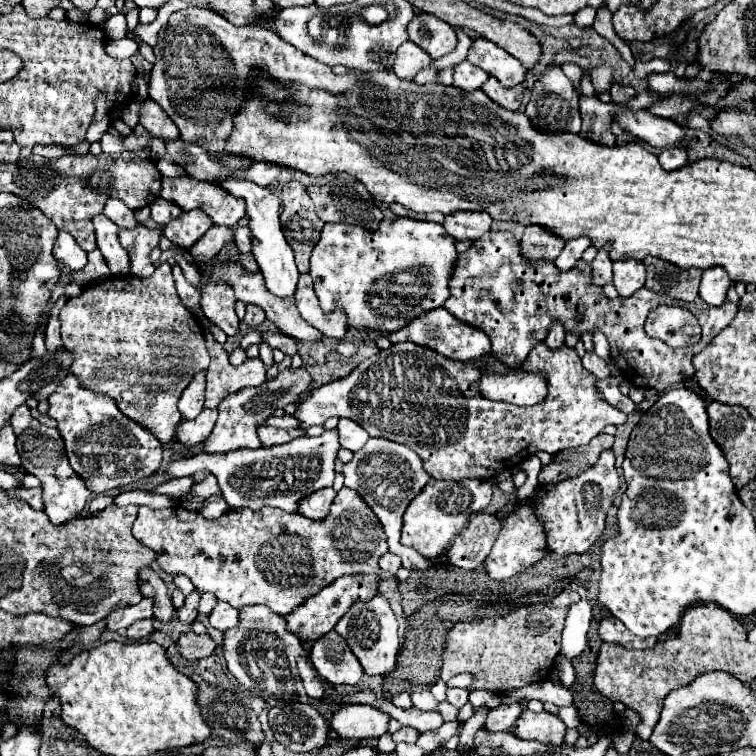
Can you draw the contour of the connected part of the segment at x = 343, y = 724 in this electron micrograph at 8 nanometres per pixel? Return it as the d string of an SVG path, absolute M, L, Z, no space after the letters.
M348 704L336 710L336 716L332 716L330 726L340 738L366 740L380 738L384 732L388 732L388 720L390 716L372 706Z

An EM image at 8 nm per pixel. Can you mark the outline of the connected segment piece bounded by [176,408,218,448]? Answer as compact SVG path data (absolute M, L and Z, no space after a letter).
M204 408L194 420L184 420L180 426L178 426L178 432L176 432L176 438L186 446L196 446L200 442L204 442L214 424L218 420L218 410L210 410L210 408Z

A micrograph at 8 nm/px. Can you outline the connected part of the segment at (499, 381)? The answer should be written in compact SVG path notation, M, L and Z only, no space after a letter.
M484 374L480 392L490 400L506 400L518 406L532 406L544 400L546 380L540 374Z

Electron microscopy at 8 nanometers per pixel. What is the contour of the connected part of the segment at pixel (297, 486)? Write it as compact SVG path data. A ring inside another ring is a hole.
M334 428L334 430L324 430L320 436L314 436L314 438L304 438L304 436L296 438L284 446L236 450L226 454L196 454L190 458L182 458L168 466L168 476L180 478L180 476L192 476L198 470L204 470L218 478L218 486L226 494L224 500L232 508L246 506L246 508L258 510L262 506L276 506L286 512L296 512L296 504L304 496L324 486L332 486L334 460L338 450L340 450L340 442L338 442L338 432ZM288 458L290 458L290 466L286 466Z

